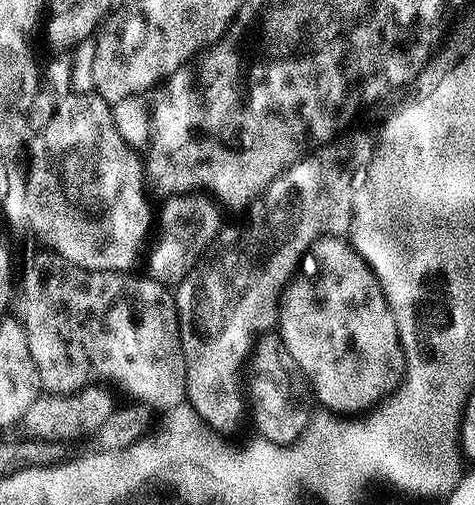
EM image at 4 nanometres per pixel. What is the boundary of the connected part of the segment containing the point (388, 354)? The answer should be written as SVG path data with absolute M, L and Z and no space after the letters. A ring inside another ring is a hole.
M326 236L323 240L315 240L308 251L301 257L299 265L284 289L280 303L278 305L278 340L286 353L287 359L296 363L296 368L302 375L308 376L312 383L312 392L325 404L327 411L332 414L360 414L365 410L381 403L382 397L389 391L392 380L392 355L398 352L398 322L388 313L389 301L384 299L384 292L380 288L380 283L376 281L376 276L369 271L367 264L357 255L355 248L347 239L335 236Z

